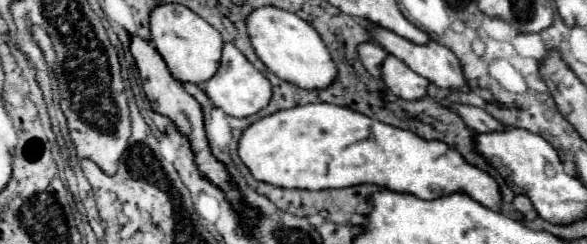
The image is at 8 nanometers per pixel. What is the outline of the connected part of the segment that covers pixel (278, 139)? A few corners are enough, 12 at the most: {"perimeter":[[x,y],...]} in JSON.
{"perimeter":[[310,103],[250,125],[238,147],[286,189],[374,183],[420,199],[496,179],[454,147],[348,107]]}

